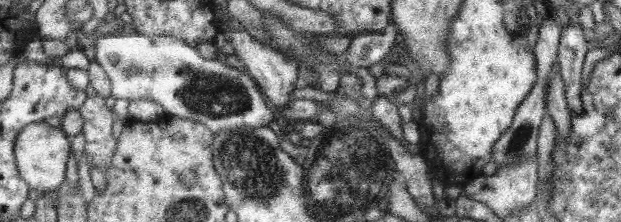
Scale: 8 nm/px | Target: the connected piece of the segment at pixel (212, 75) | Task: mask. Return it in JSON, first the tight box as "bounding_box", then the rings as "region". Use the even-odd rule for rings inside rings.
{"bounding_box":[95,32,278,133],"region":[[[134,32],[115,36],[103,34],[96,38],[95,60],[107,71],[113,83],[113,98],[125,98],[128,101],[154,100],[161,104],[167,115],[184,119],[201,121],[214,133],[219,131],[234,131],[238,128],[266,127],[271,120],[277,118],[278,112],[273,112],[257,81],[249,74],[223,64],[216,59],[203,58],[199,50],[181,37],[174,36],[145,36]]]}

